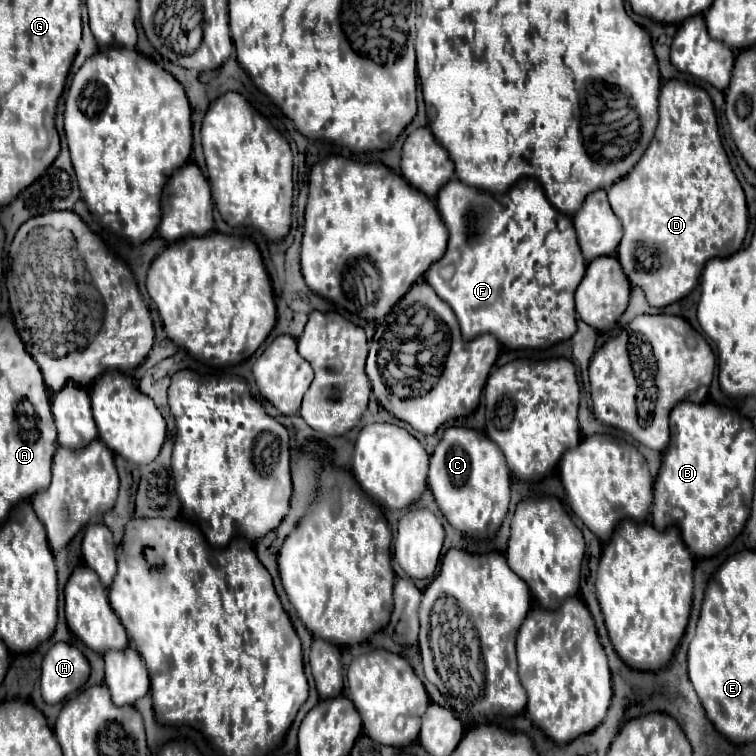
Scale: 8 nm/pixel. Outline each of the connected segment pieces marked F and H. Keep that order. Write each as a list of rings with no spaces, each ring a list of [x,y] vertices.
[[[534,178],[510,188],[510,200],[450,180],[436,200],[450,232],[446,254],[434,262],[424,280],[454,310],[462,338],[492,334],[508,350],[550,348],[576,332],[574,292],[586,262],[578,252],[574,224],[554,212]]]
[[[56,642],[42,662],[42,698],[46,704],[58,704],[86,684],[90,664],[84,654],[66,642]]]

